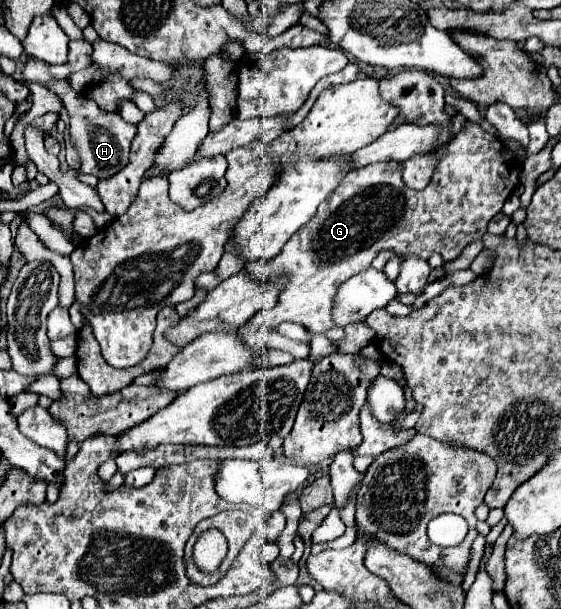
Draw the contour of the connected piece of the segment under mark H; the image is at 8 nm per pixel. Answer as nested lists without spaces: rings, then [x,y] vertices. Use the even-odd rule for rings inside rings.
[[[29,60],[25,64],[23,70],[27,80],[39,82],[43,86],[47,86],[51,92],[59,94],[59,98],[63,100],[65,110],[69,112],[69,128],[71,128],[71,142],[81,158],[81,172],[83,174],[93,174],[99,180],[115,176],[117,172],[121,172],[121,168],[125,168],[125,164],[129,164],[129,152],[131,152],[131,142],[137,134],[137,128],[133,124],[127,124],[119,114],[107,114],[101,112],[97,108],[97,104],[93,104],[93,100],[83,98],[79,92],[75,92],[69,82],[65,80],[53,80],[49,76],[49,64],[37,62],[37,60]]]

